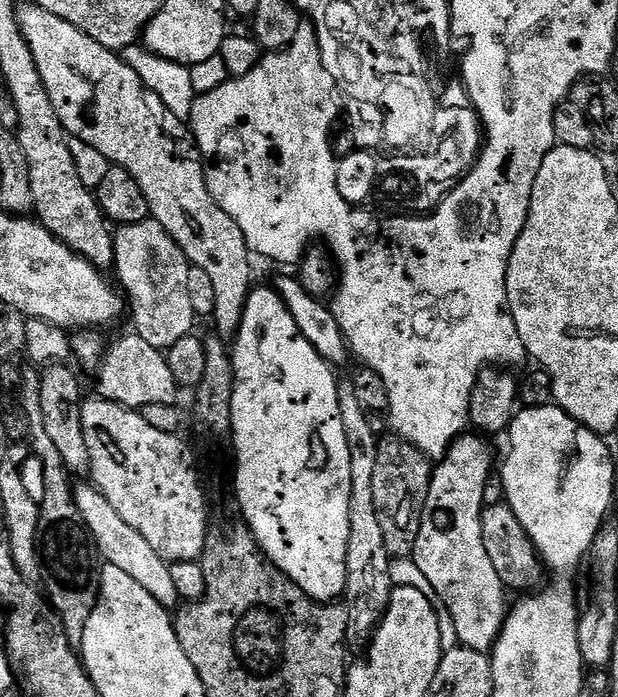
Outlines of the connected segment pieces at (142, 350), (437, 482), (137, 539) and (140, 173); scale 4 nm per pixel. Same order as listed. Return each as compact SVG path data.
M129 334L121 340L116 340L107 345L104 358L95 373L95 395L101 400L109 400L123 408L143 410L146 406L170 406L176 404L178 385L174 374L170 374L168 357L161 349L150 346L140 336Z
M471 434L459 436L448 448L448 453L435 465L426 506L422 510L418 538L410 560L411 563L416 563L417 570L424 575L423 583L431 589L434 596L436 591L435 599L442 608L444 603L443 611L446 616L448 611L448 616L452 619L452 628L460 639L457 641L465 648L488 654L496 647L496 639L500 637L504 625L506 589L502 578L498 578L498 570L494 570L490 554L486 554L486 546L482 542L480 513L486 507L484 491L488 488L488 475L492 472L492 452L488 449L488 444L484 441L487 439L483 435L472 435L476 436Z
M77 483L74 491L78 510L94 538L96 551L102 557L103 563L118 566L118 570L130 574L130 578L134 578L134 582L138 582L138 586L143 586L163 608L175 609L182 599L178 590L174 588L169 561L163 560L154 550L154 546L150 546L150 542L146 542L146 538L142 538L142 534L138 534L138 530L134 530L134 526L129 526L119 516L118 510L114 510L114 506L110 506L110 502L106 502L103 494L91 483Z
M34 2L21 3L16 10L16 21L30 46L30 54L38 66L38 74L46 86L46 94L50 94L50 102L54 102L54 114L62 122L69 137L79 138L82 142L90 142L94 150L102 150L106 154L109 165L124 168L134 182L138 182L142 194L146 194L148 211L151 219L156 220L178 242L178 246L186 254L189 265L202 270L211 279L214 286L214 310L211 319L216 320L215 331L221 337L235 337L242 322L242 310L246 306L246 298L254 287L252 281L253 257L248 251L248 243L238 230L238 222L214 202L210 190L204 181L204 161L200 159L200 149L196 146L196 138L189 125L178 119L163 104L158 94L143 84L138 76L117 53L106 46L94 42L90 34L78 30L78 26L70 26L58 14L50 14L50 10L42 10Z

